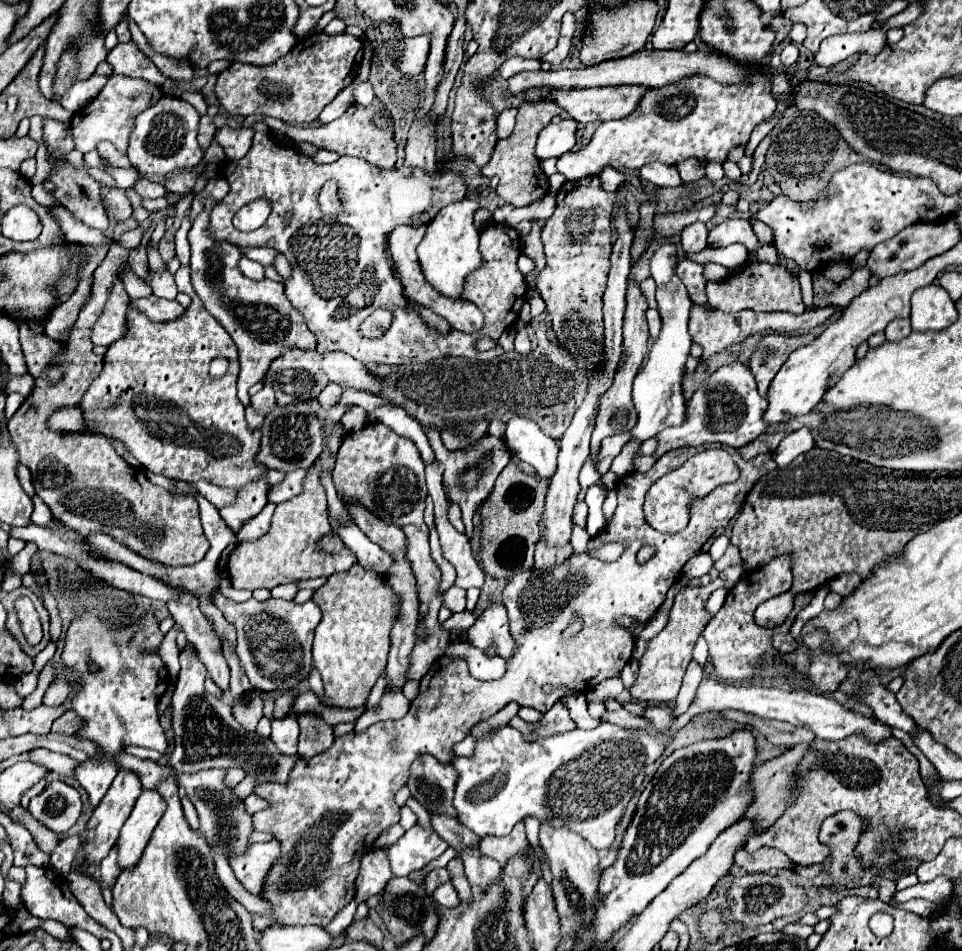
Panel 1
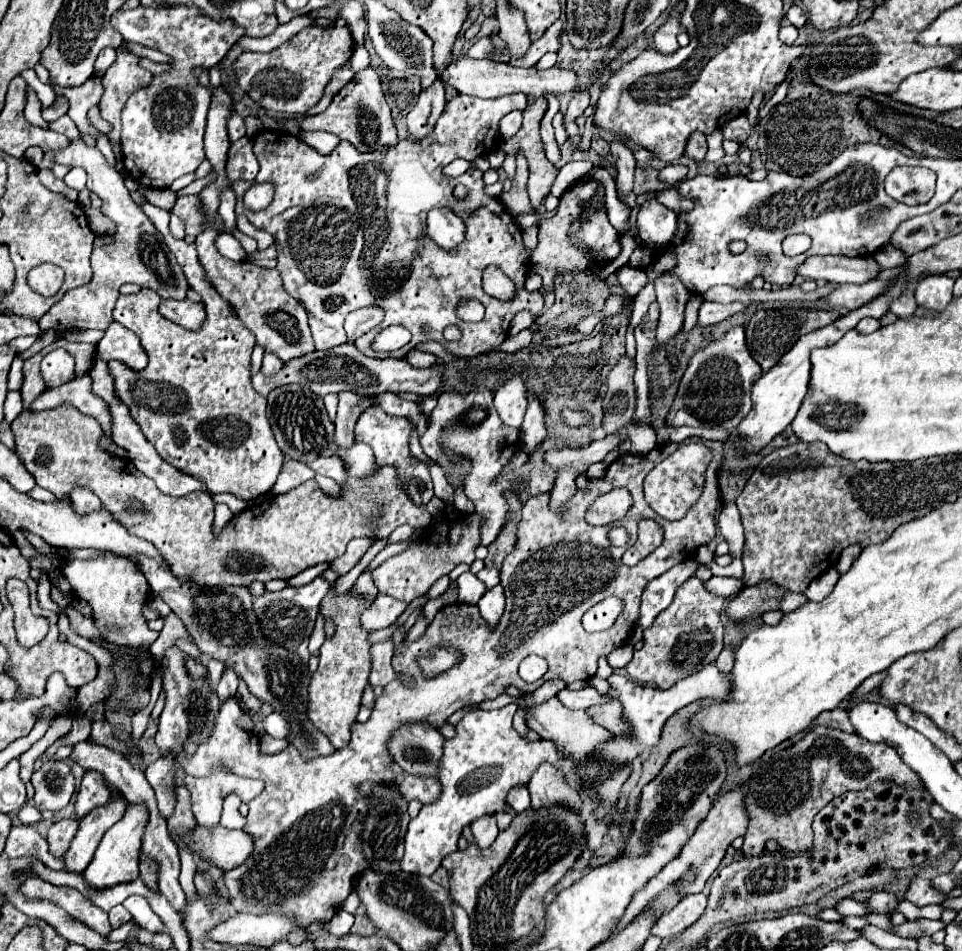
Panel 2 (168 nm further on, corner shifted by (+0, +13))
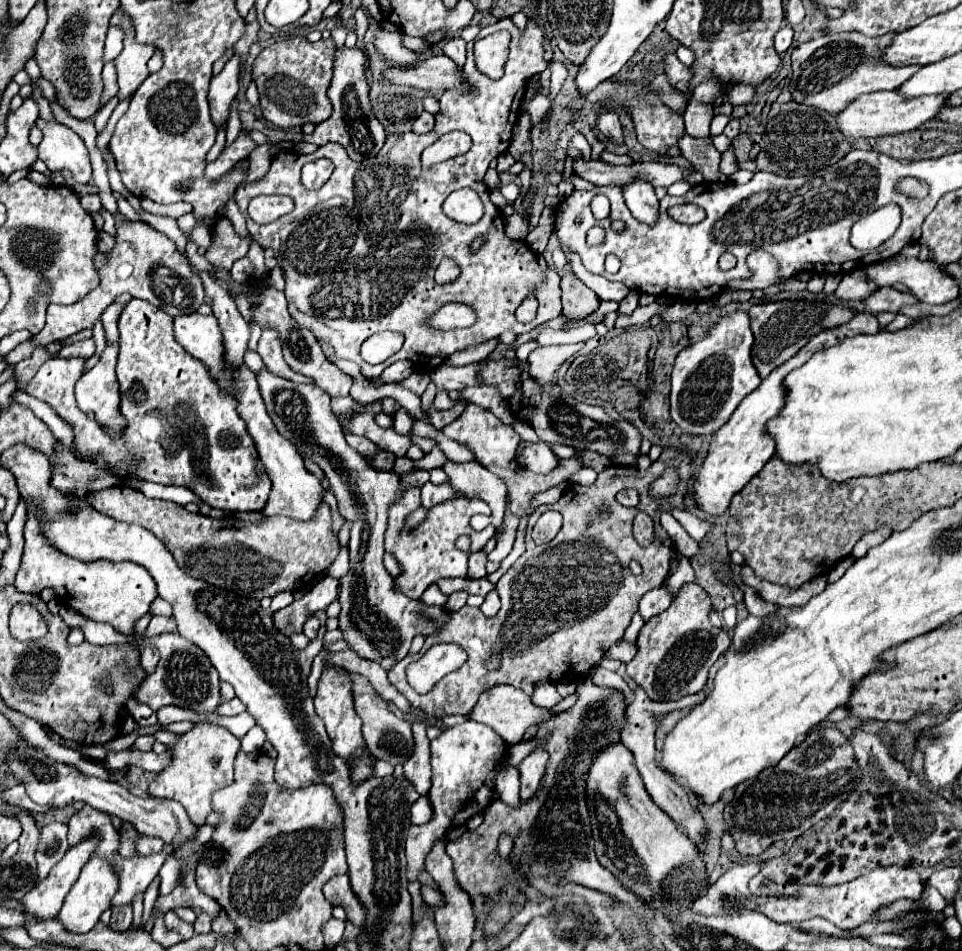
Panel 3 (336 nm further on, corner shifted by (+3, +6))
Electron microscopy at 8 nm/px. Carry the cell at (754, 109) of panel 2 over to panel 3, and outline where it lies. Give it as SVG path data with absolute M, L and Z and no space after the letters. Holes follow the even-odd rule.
M742 84L742 86L730 86L726 90L726 94L728 94L728 98L730 98L730 102L734 106L748 104L752 100L752 96L754 96L754 86L746 86L746 84Z

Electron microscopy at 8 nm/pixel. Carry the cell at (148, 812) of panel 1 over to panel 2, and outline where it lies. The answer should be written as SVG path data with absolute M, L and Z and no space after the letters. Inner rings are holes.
M137 803L137 805L127 807L127 811L119 819L119 823L113 825L103 835L103 839L95 851L93 861L83 871L83 875L91 887L95 887L95 889L113 887L117 883L129 883L139 877L139 855L141 855L141 843L143 843L147 823L149 823L149 811L147 811L145 803Z

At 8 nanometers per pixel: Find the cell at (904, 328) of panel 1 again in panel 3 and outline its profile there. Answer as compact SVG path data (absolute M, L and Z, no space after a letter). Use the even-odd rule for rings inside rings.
M890 286L886 288L880 288L876 290L872 296L868 296L864 300L864 306L866 306L866 312L872 312L872 314L878 314L878 312L898 312L902 306L906 304L916 304L918 300L912 296L912 294L904 294L904 292L898 292Z

